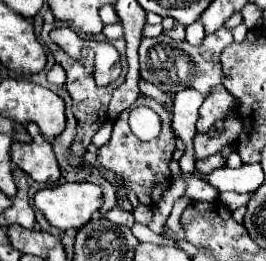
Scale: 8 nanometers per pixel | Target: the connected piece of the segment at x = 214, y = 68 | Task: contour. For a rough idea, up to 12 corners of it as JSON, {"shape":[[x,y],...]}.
{"shape":[[231,29],[201,47],[167,35],[143,37],[141,79],[163,91],[221,83],[221,51]]}

